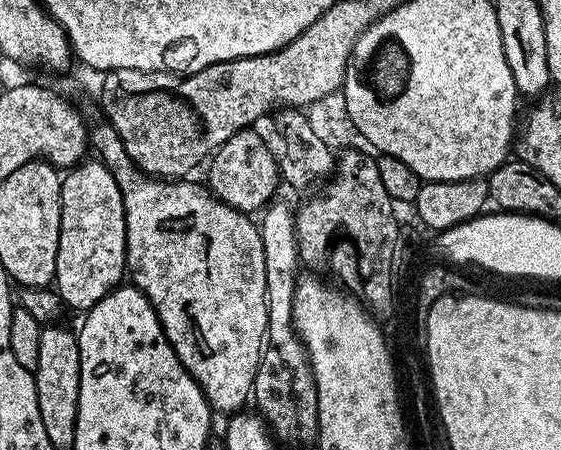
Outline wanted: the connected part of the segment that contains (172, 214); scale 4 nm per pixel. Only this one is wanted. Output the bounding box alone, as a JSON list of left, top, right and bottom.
[83,101,267,416]

